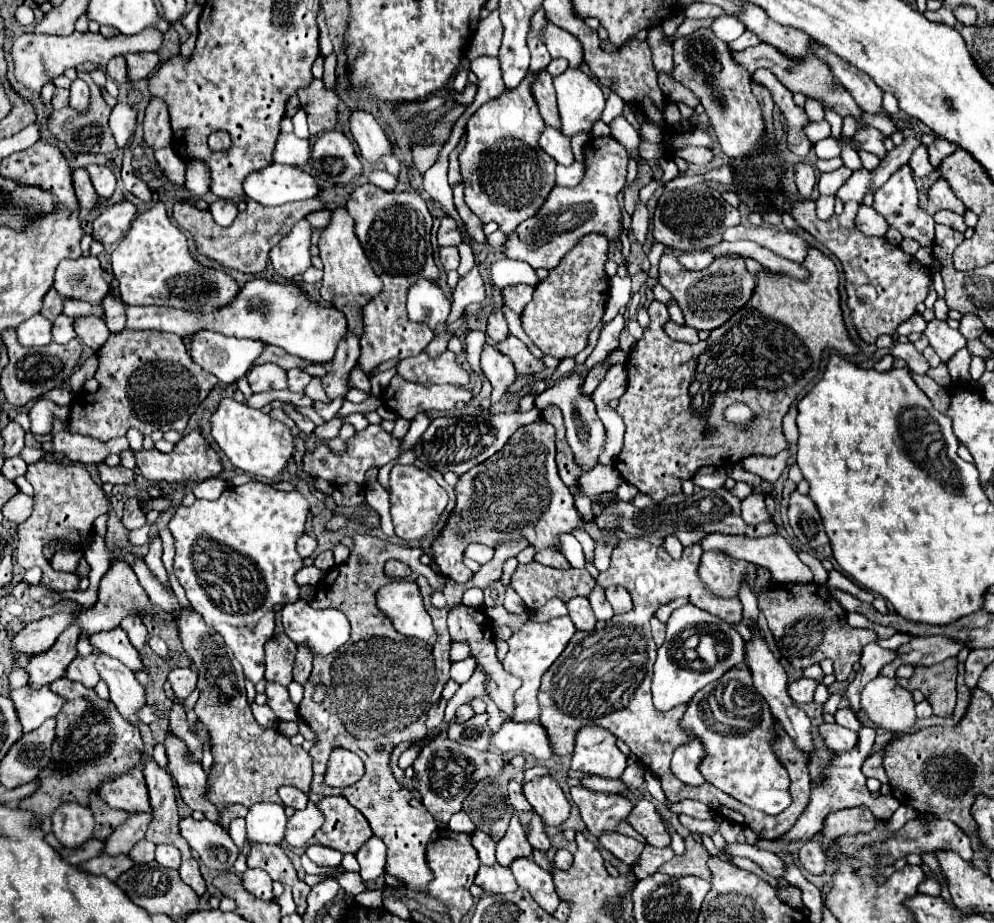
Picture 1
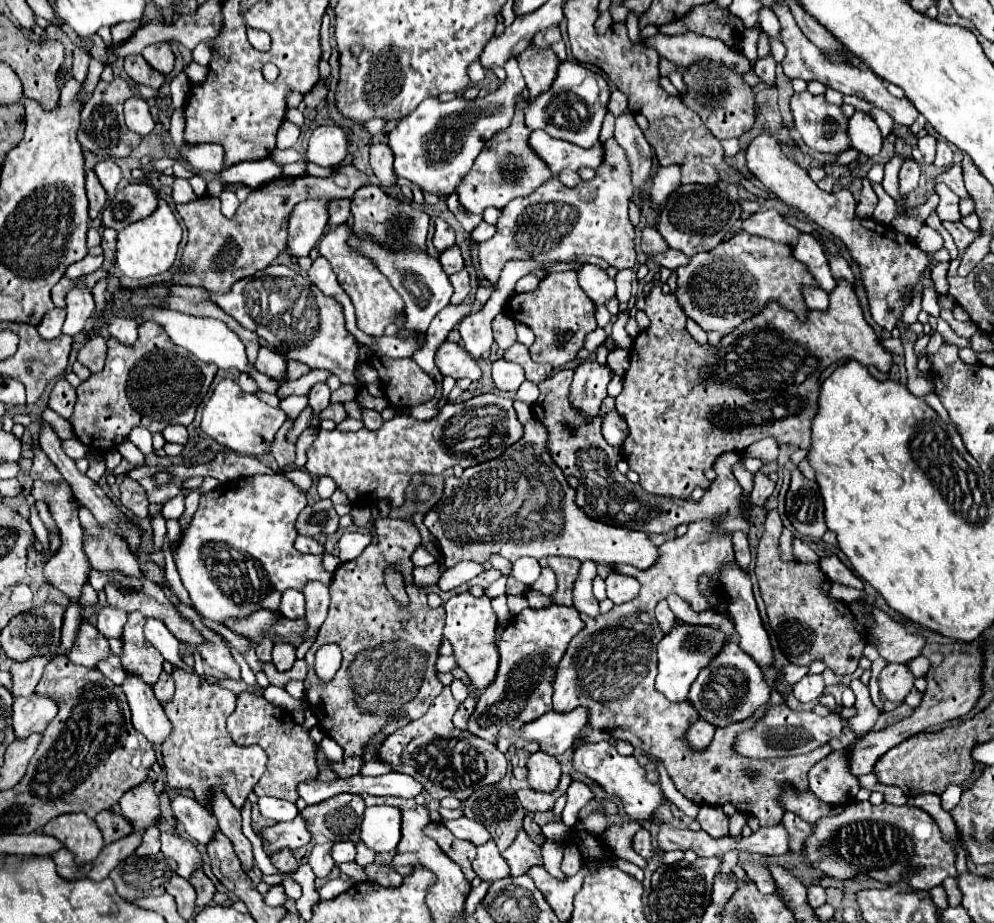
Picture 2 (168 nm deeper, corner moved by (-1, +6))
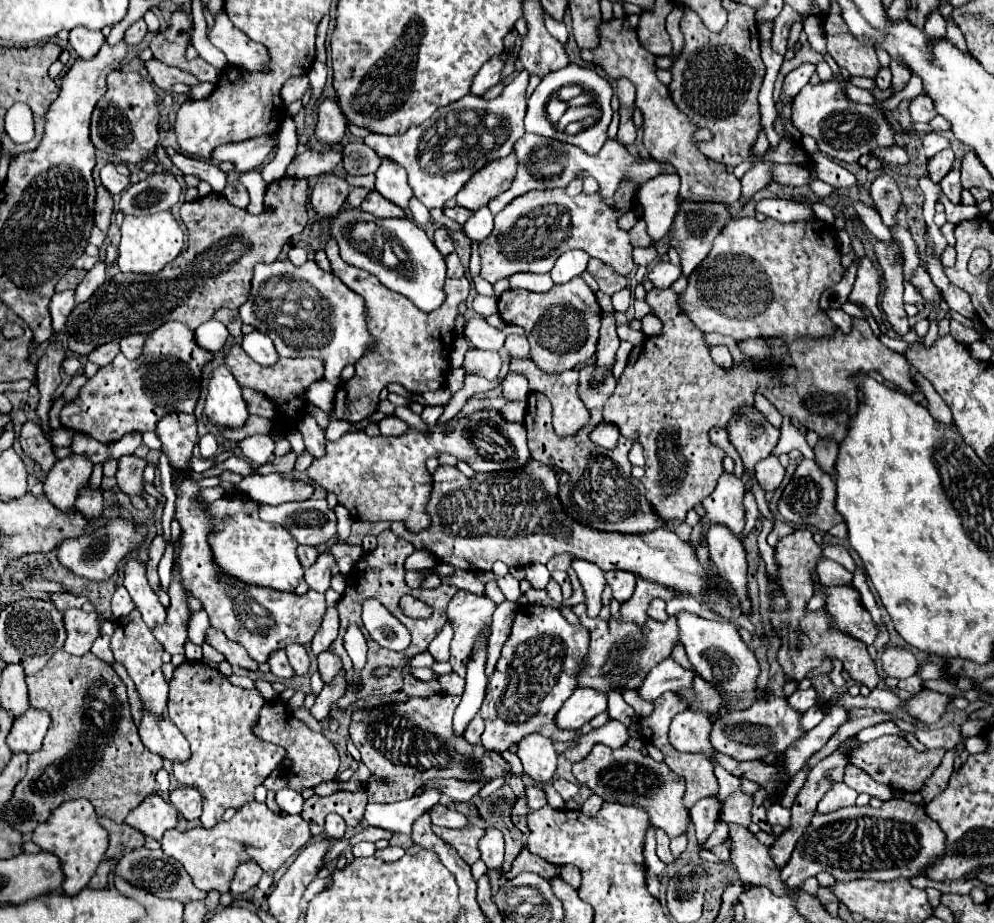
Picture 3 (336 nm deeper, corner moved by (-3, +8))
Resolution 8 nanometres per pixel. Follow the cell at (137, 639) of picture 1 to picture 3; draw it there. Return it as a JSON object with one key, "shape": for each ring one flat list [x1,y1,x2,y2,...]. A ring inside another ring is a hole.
{"shape":[[136,609,132,613,128,613,126,617,116,619,114,625,116,625,116,631,110,641,114,659,126,667,130,679,134,681,140,703,142,703,142,711,148,711,150,715,164,719,166,711,168,711,168,681,164,679,164,673,162,673,162,653,164,653,162,645,144,625,144,621]]}

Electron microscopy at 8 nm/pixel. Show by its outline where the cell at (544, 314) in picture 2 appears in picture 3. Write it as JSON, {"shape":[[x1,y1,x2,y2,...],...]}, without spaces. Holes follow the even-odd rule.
{"shape":[[582,277,564,285,554,285,546,293,510,289,498,299,498,311,504,323,518,325,526,331,532,347,530,359,546,373,562,373,588,361,596,353,600,329,600,305,594,291]]}

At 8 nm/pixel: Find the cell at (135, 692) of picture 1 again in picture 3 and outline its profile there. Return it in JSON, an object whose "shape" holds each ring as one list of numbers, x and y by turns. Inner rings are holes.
{"shape":[[144,713,138,733,148,751,168,759,170,763,190,759,190,745,186,737,168,719,156,721,156,717,152,717,150,713]]}

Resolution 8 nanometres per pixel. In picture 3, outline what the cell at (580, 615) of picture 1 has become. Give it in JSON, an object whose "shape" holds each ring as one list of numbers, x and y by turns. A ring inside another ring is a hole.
{"shape":[[572,561,574,571,578,573,578,579,586,591,586,605,588,605,588,617,598,617,602,603,600,603,600,595,604,591,604,573,600,567,588,563,588,561]]}

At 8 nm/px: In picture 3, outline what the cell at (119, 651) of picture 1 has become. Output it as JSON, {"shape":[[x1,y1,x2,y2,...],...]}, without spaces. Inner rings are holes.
{"shape":[[118,587,114,597,112,597,112,617,124,617,134,609,132,599,128,597,128,591,124,587]]}

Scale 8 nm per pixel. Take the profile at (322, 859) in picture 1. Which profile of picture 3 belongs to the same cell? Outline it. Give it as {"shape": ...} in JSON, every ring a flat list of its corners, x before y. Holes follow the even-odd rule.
{"shape":[[362,841,362,843,356,843,352,847,352,853,354,857,372,857,376,851,376,845,374,843,368,843,368,841]]}

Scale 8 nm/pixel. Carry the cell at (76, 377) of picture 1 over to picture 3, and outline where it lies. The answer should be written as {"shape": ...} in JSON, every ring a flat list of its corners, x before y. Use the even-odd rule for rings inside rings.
{"shape":[[112,341,112,343,108,343,108,345,102,345,100,349,92,351,92,353,88,355,88,361,92,361,92,363,96,363,96,365,104,367,104,365,112,363,112,359,114,359,118,353,120,353,120,343]]}

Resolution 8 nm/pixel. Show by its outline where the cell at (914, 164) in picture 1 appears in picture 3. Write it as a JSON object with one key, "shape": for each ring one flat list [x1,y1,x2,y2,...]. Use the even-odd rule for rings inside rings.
{"shape":[[928,133,928,135,922,139,922,147,924,147,926,157,934,157,936,153,948,149,948,147,950,147,950,141,948,141,946,137,942,137,940,133]]}

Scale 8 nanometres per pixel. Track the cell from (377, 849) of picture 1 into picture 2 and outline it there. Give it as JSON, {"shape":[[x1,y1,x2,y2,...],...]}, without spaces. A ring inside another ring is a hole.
{"shape":[[368,807,360,837,372,851,392,851,400,839,400,811,396,807]]}

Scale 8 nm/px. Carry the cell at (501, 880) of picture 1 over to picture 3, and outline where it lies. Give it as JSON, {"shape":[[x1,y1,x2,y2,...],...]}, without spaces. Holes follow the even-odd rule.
{"shape":[[488,827,484,837,480,839,480,853,482,861,488,869,500,869,504,861,504,835,496,827]]}

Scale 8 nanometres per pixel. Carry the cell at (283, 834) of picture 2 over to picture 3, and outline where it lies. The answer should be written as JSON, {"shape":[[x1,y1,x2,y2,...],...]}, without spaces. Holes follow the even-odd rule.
{"shape":[[252,801,238,807,230,821,218,821,212,829,170,829,162,837,162,851,184,865,198,889,228,893,236,867,240,867,244,861,256,861,264,871,278,871,288,857,308,843,310,837,308,823,300,815,274,813,266,803]]}

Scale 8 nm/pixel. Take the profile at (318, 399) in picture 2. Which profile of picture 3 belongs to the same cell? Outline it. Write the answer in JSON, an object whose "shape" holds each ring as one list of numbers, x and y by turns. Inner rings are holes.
{"shape":[[304,417,304,421,300,421,300,429,298,429,304,437,306,443,306,451,312,457,322,457,324,455,324,447,326,447,326,439,324,439,324,431,320,427,316,427,316,421,312,421,312,417]]}

